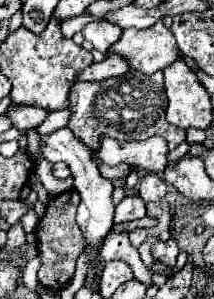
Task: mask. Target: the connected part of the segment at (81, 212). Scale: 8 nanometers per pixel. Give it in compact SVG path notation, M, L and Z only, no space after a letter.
M60 128L54 130L52 134L46 134L40 138L40 148L44 152L44 158L50 162L66 162L72 178L74 178L74 188L80 192L82 202L78 206L78 216L76 222L80 226L80 230L84 232L84 238L88 244L98 244L112 228L112 218L114 218L114 204L112 204L112 182L102 178L98 172L98 166L92 162L90 158L90 150L88 146L82 144L82 140L78 140L70 128Z

